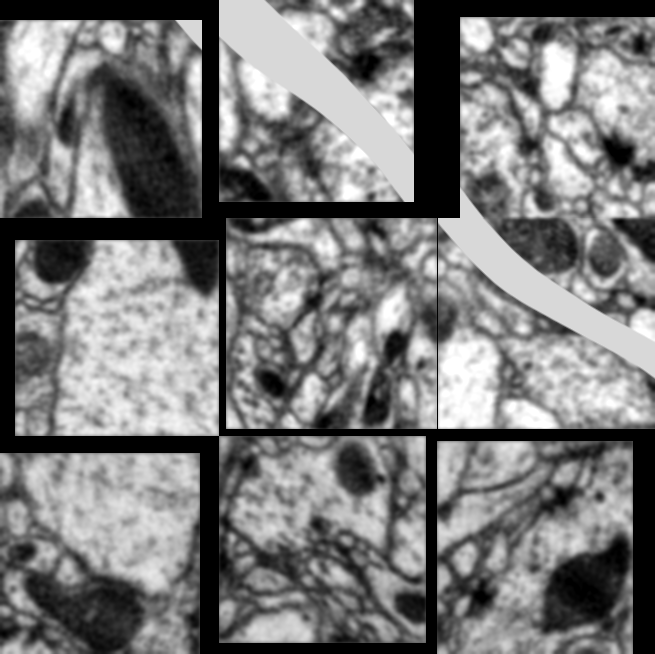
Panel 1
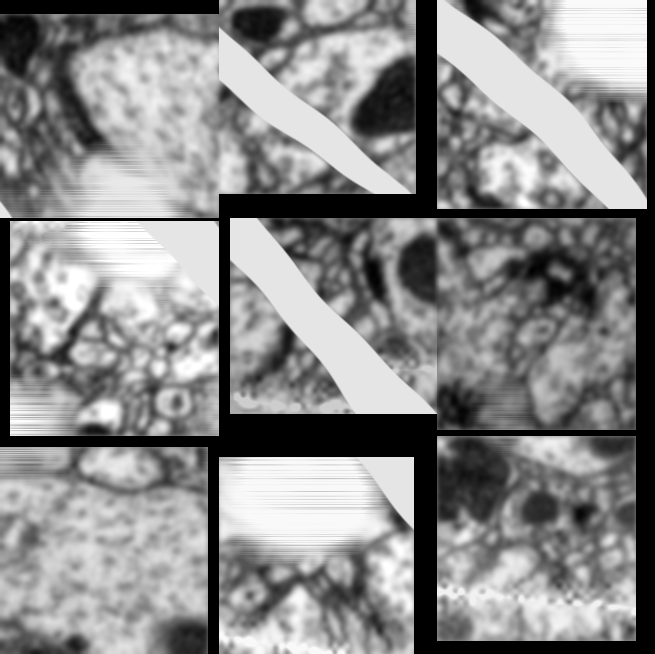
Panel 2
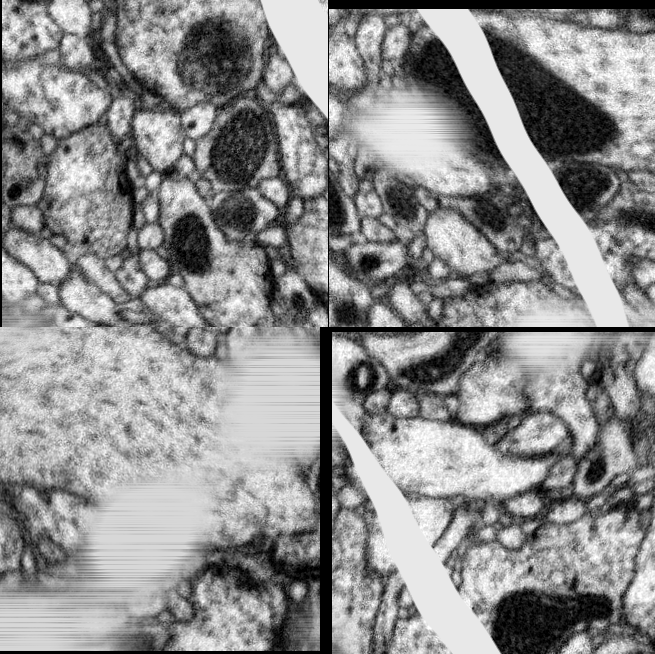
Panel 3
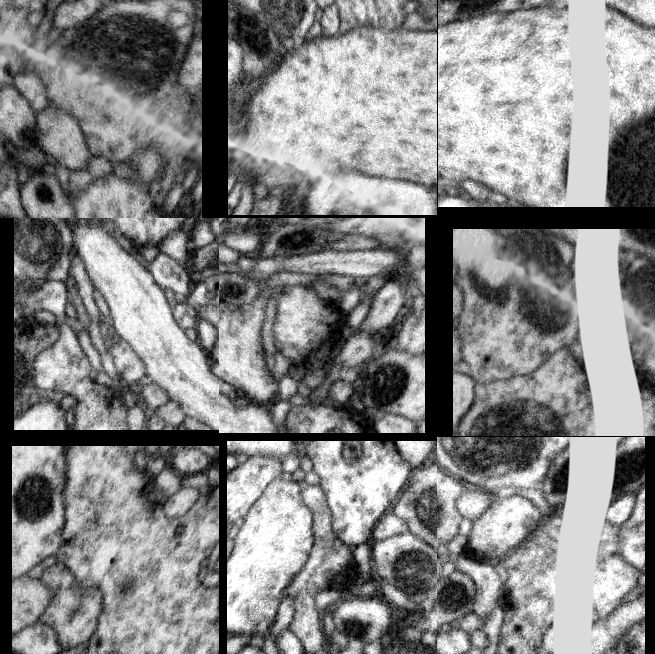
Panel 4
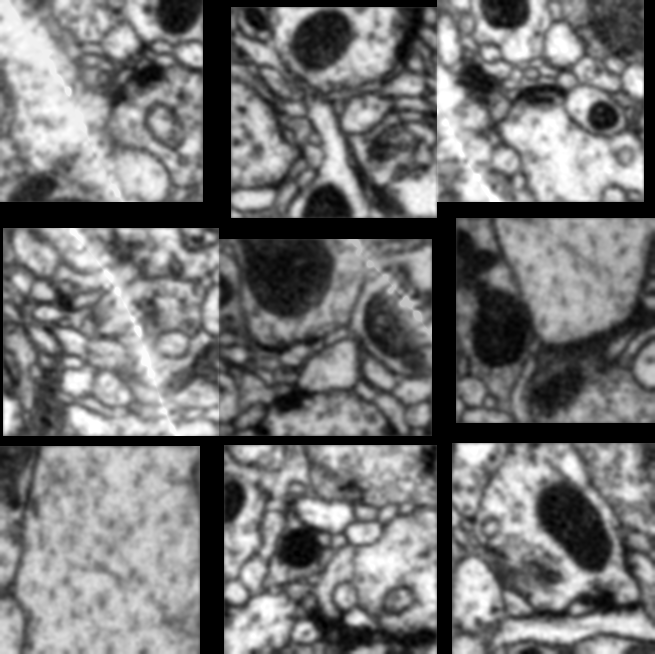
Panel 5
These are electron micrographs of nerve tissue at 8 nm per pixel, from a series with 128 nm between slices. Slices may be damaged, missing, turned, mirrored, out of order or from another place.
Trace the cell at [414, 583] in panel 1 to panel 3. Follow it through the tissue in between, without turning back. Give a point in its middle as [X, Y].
[610, 455]

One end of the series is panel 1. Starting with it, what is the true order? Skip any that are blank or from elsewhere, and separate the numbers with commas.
1, 3, 4, 2, 5

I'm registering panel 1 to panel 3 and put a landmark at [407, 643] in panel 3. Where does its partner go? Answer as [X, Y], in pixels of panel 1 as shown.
[617, 502]

